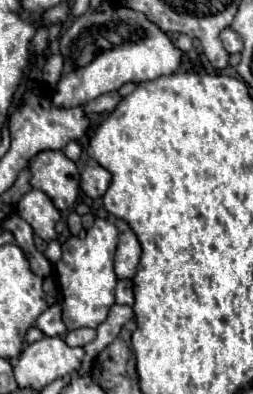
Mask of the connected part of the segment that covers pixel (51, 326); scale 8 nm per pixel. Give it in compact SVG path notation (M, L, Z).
M52 304L48 306L34 322L34 326L38 330L42 330L46 336L60 336L62 332L66 332L64 324L62 324L62 308L60 304Z

